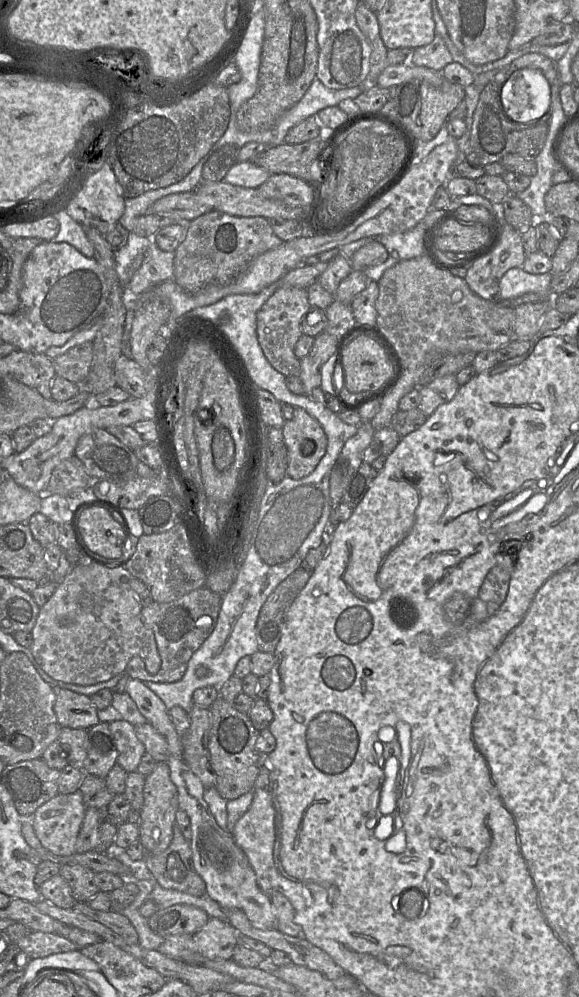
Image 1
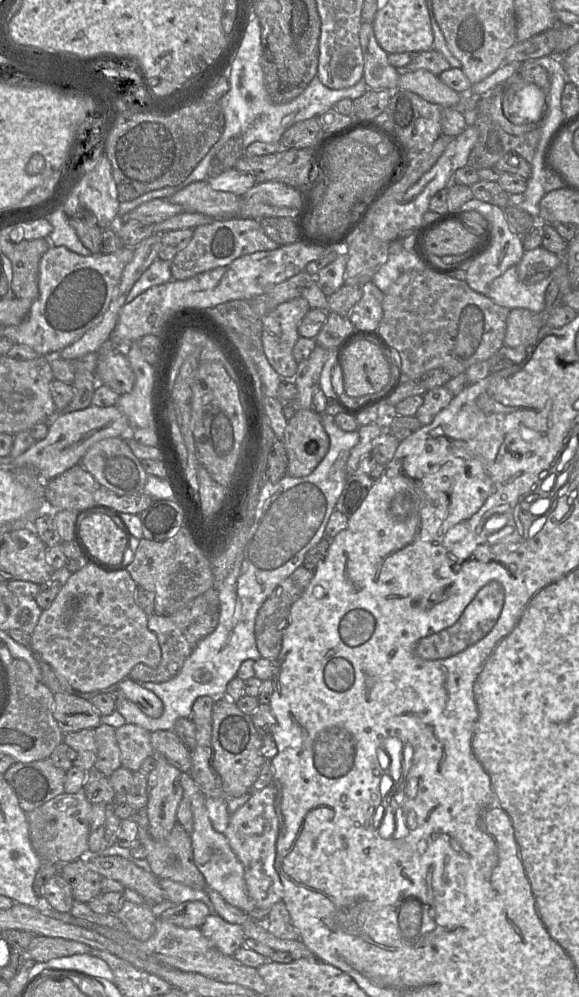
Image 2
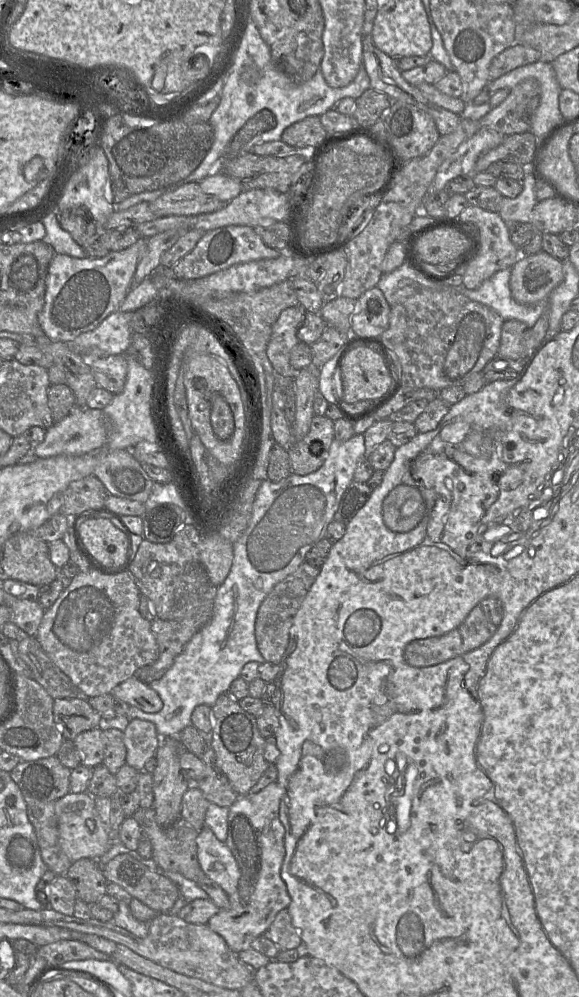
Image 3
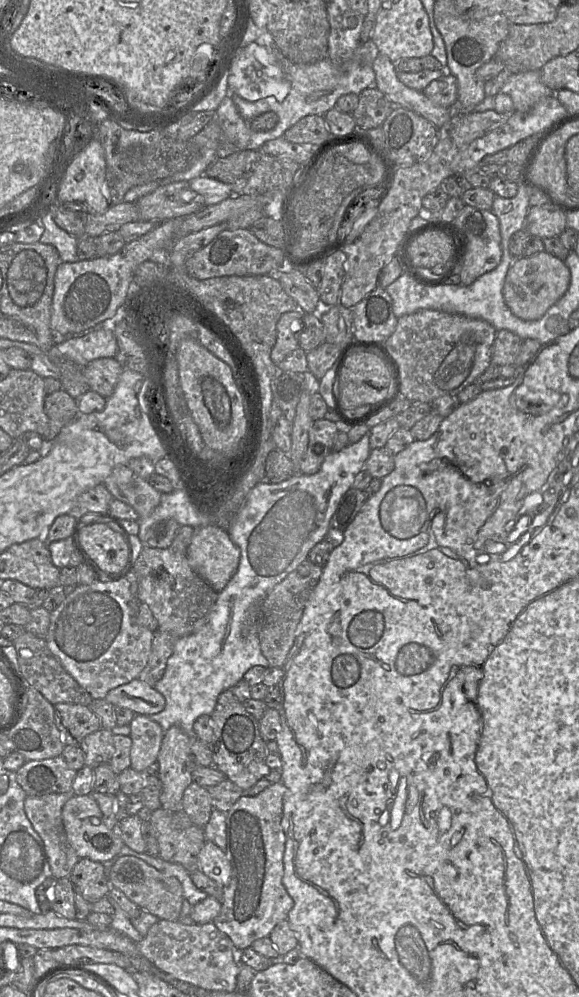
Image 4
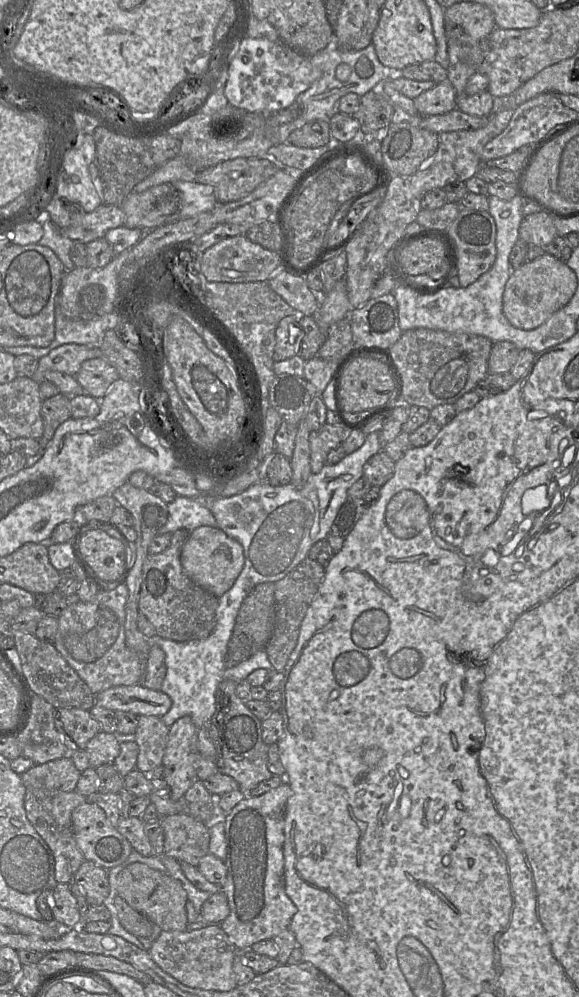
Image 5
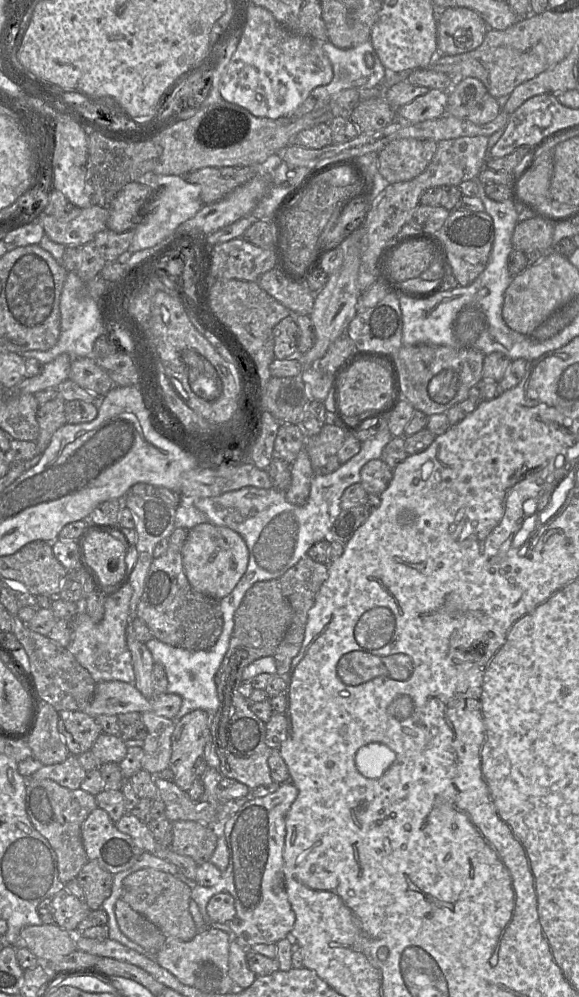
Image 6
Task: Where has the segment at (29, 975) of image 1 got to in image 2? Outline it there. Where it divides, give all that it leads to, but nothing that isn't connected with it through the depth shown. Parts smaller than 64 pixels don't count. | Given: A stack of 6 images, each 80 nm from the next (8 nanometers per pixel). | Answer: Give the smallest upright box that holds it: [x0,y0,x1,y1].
[30,953,113,981]

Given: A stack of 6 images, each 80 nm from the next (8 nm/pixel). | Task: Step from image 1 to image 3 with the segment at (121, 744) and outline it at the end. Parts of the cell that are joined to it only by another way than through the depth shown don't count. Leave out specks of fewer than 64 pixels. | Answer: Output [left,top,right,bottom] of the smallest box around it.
[123,718,161,771]

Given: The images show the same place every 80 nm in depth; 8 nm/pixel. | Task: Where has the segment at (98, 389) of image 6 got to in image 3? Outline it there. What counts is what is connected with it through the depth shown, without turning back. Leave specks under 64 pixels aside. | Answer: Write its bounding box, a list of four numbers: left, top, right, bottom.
[89,355,127,395]

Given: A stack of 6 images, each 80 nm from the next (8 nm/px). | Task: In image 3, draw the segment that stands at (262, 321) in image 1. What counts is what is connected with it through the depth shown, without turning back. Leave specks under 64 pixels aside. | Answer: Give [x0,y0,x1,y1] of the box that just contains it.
[266,304,305,377]

